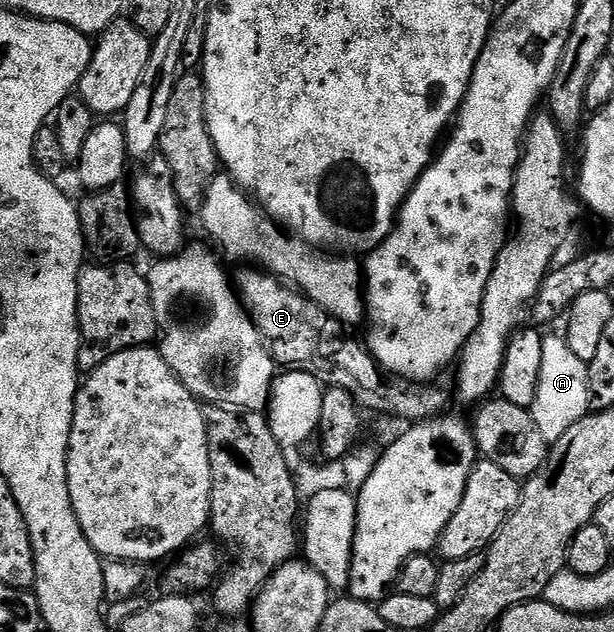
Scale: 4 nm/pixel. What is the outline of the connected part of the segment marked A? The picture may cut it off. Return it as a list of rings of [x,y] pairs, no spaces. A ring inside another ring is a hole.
[[[546,336],[542,340],[539,387],[535,391],[531,412],[539,435],[543,435],[547,443],[558,441],[563,435],[567,435],[567,431],[590,412],[588,364],[571,351],[564,336]]]

